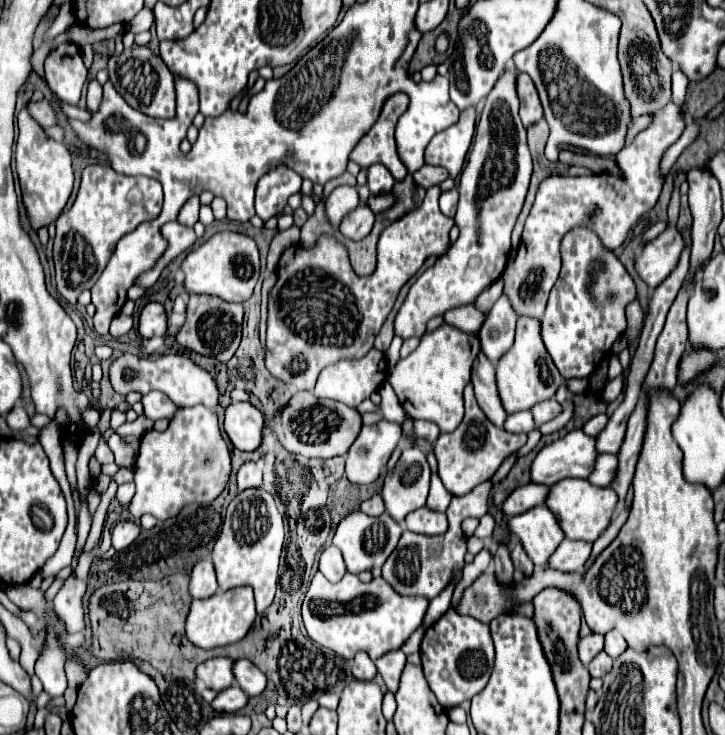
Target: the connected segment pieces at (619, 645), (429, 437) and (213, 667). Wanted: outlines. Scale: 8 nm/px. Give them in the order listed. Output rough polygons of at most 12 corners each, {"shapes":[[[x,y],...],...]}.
{"shapes":[[[617,630],[605,634],[605,652],[617,658],[627,648]],[[413,420],[413,430],[429,444],[439,436],[437,424]],[[211,658],[195,676],[215,692],[235,684],[231,658]]]}

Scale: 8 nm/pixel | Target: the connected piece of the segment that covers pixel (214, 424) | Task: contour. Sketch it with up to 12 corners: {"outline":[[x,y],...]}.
{"outline":[[177,408],[141,438],[129,512],[211,504],[231,454],[217,414]]}

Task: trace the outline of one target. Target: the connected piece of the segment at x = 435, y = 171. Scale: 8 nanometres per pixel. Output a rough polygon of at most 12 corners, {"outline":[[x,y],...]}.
{"outline":[[423,166],[413,182],[425,190],[449,178],[441,166]]}

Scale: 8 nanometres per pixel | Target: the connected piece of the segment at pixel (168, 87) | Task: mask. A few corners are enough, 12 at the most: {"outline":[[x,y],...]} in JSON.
{"outline":[[147,46],[109,60],[131,108],[175,116],[175,76]]}

